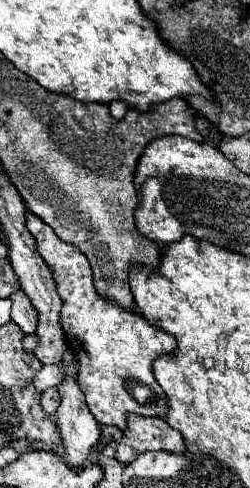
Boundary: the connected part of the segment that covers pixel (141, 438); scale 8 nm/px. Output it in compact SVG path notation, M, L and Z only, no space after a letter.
M129 413L127 429L123 431L123 437L117 445L115 457L123 465L127 465L147 451L183 453L183 437L175 429L171 429L161 417L143 417Z

